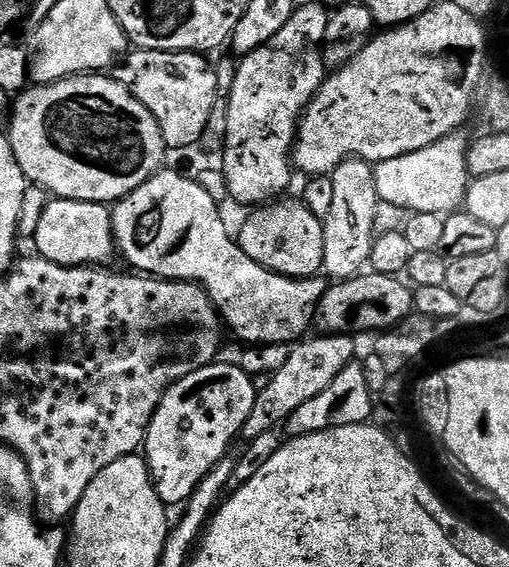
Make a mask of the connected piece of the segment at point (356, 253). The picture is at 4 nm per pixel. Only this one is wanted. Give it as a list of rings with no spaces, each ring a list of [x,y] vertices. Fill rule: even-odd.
[[[345,160],[331,173],[331,187],[335,189],[335,203],[327,214],[323,230],[324,275],[334,281],[349,280],[366,271],[375,239],[375,206],[377,191],[373,181],[373,164],[367,160]],[[329,275],[329,276],[328,276]]]

